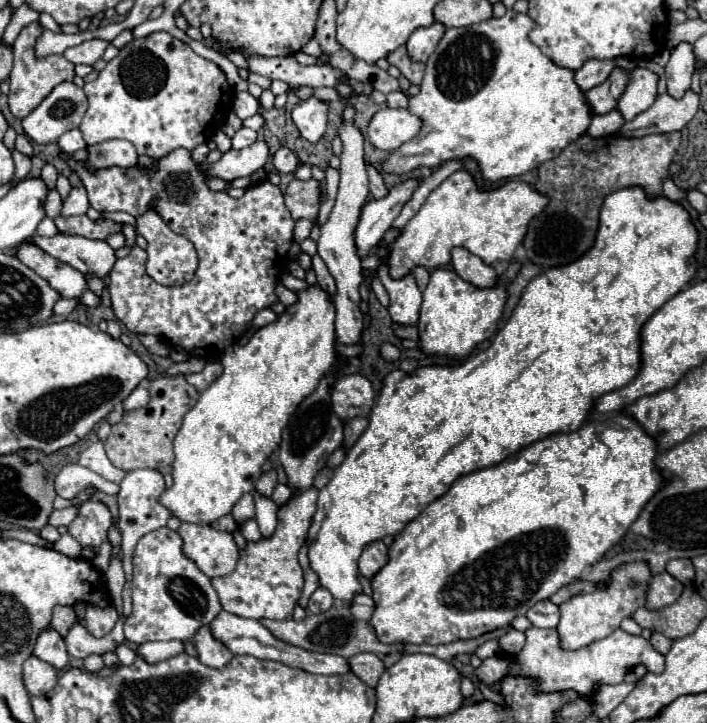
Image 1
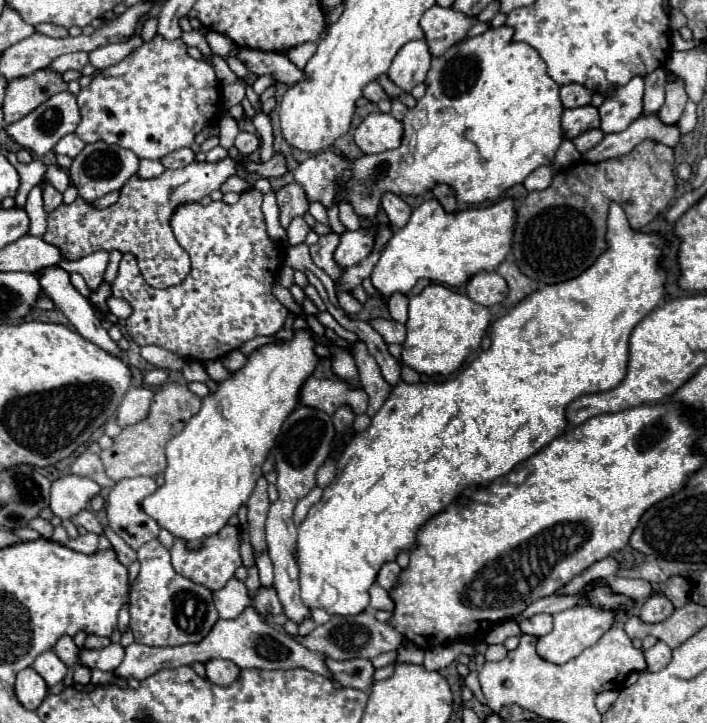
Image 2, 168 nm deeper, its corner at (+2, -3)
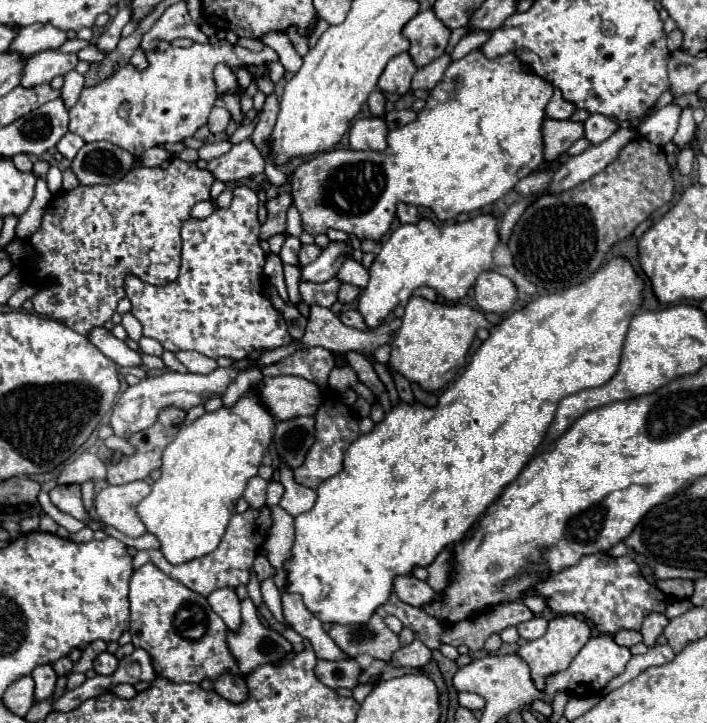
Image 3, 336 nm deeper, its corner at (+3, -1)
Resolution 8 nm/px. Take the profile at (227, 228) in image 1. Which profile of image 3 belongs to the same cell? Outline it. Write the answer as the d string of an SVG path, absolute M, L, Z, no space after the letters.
M236 186L232 190L232 206L216 208L206 220L186 220L182 226L182 264L180 274L174 282L164 286L144 284L136 276L126 276L126 296L132 302L132 314L140 320L144 336L158 340L164 350L196 350L208 358L232 358L242 360L254 350L274 350L292 342L282 314L272 306L264 294L264 252L258 244L258 196L248 186Z

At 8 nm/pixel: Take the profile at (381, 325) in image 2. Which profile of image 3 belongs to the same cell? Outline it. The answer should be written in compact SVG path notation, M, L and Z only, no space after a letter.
M346 310L346 312L340 312L340 322L346 324L346 326L352 326L352 328L358 328L358 330L368 330L368 326L364 324L362 316L358 314L358 310Z

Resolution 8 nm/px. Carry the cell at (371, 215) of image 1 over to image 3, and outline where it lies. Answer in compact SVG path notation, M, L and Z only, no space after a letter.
M332 242L328 248L324 248L320 252L320 256L312 264L308 264L300 270L300 280L314 282L314 284L328 282L330 278L334 278L334 274L342 266L342 262L346 258L350 258L350 254L352 254L352 248L348 244Z

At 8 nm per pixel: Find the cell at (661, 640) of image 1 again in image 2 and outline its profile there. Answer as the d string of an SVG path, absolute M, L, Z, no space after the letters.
M657 642L651 650L645 652L647 672L657 672L671 662L671 648L665 642Z

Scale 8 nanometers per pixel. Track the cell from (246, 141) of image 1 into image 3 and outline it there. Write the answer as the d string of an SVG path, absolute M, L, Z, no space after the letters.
M270 94L270 96L266 96L264 110L258 116L258 122L256 122L256 128L252 134L252 140L256 140L256 146L260 150L264 148L264 142L276 124L276 116L278 116L278 98L276 98L276 94Z

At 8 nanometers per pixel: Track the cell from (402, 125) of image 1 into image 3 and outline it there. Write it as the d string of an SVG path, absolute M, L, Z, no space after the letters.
M362 118L350 128L350 150L384 150L388 126L384 118Z

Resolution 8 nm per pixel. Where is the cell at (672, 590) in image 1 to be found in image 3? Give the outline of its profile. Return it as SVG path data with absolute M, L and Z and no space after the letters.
M652 614L652 616L646 616L646 620L644 620L644 624L642 624L642 642L648 646L648 648L652 648L654 644L656 644L656 640L658 640L658 636L662 634L662 630L664 630L664 626L668 624L668 618L664 616L664 614Z

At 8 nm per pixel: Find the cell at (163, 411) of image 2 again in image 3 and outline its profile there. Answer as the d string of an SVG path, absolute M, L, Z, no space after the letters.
M166 408L164 412L160 412L160 416L152 428L146 428L142 432L136 432L136 436L130 436L128 442L132 446L136 446L136 454L134 456L122 456L122 460L118 464L108 464L106 482L120 486L120 484L128 484L134 480L146 480L152 470L162 466L162 452L176 438L178 430L182 428L184 418L186 418L186 412L180 412L180 408Z

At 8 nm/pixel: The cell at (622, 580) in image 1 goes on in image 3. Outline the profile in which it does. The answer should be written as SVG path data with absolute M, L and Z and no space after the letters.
M556 616L550 620L548 624L548 630L542 638L538 640L532 640L532 642L526 642L518 648L518 656L530 666L530 672L532 672L532 682L538 690L544 690L546 686L546 678L556 674L556 672L562 672L570 666L572 658L582 650L582 646L590 640L590 628L586 622L574 618L574 616Z

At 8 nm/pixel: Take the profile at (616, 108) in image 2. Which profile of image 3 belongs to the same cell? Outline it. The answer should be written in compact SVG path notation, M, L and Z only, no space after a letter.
M592 116L584 122L584 138L596 146L602 144L608 136L612 136L616 132L618 124L616 120L608 120L608 116Z

